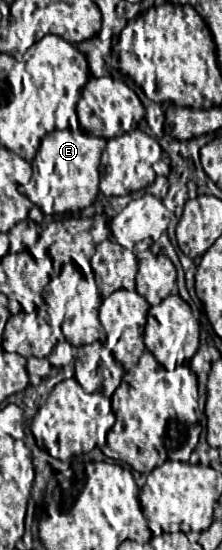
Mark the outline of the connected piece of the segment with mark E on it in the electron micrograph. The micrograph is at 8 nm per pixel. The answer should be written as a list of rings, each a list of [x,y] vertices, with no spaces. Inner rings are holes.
[[[64,129],[52,131],[42,139],[42,145],[31,162],[31,180],[19,187],[19,191],[26,195],[30,201],[38,206],[45,215],[78,212],[92,205],[92,201],[98,195],[98,165],[100,155],[106,147],[106,139],[94,137],[83,130]],[[50,179],[58,179],[58,185],[54,187],[54,197],[50,195]]]

